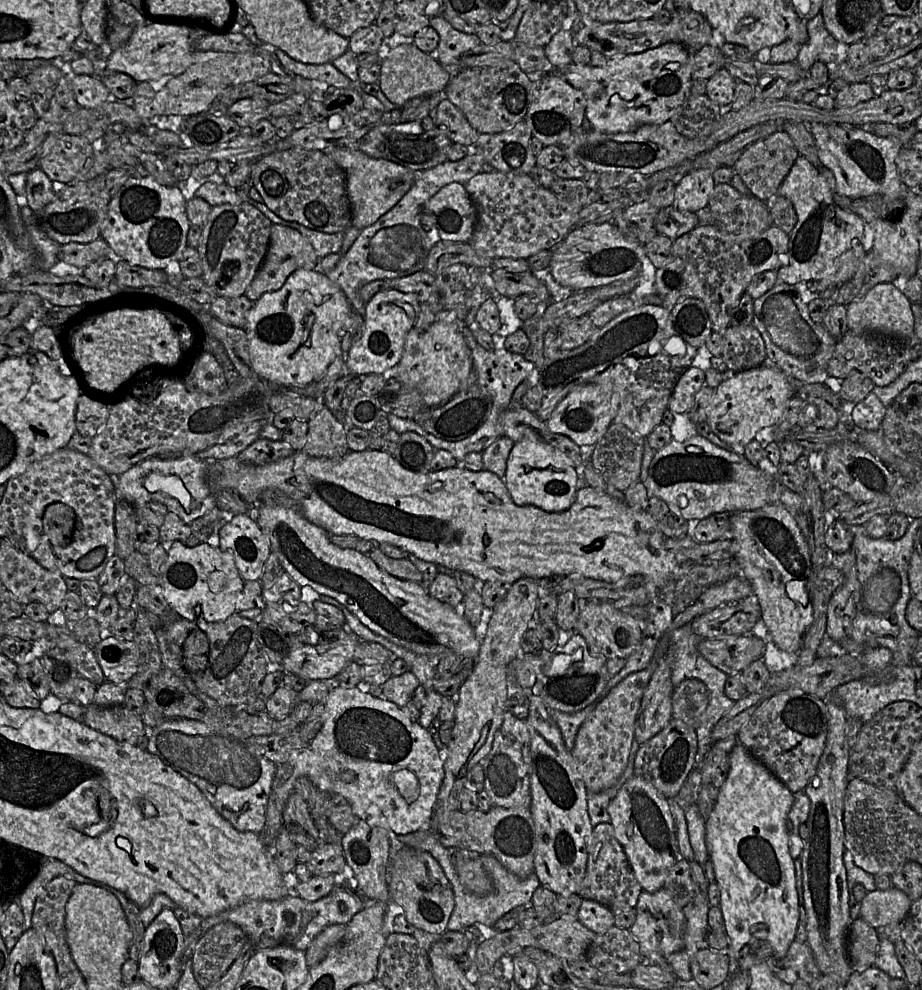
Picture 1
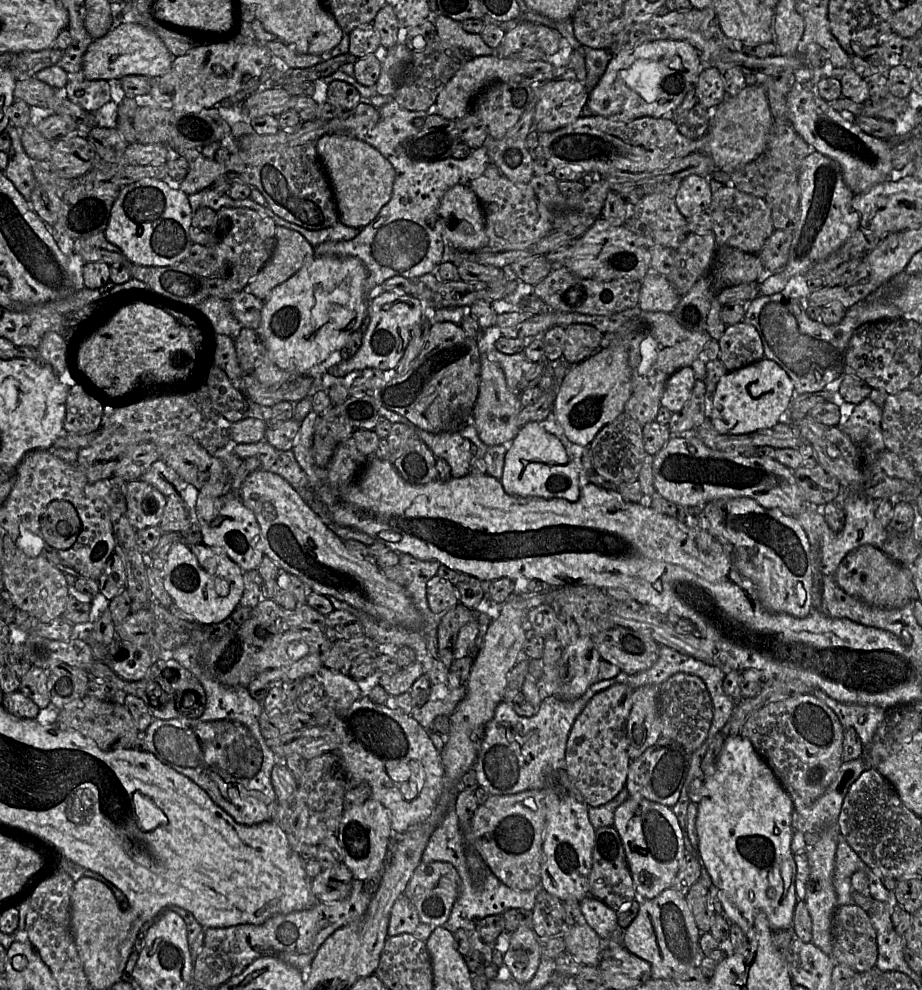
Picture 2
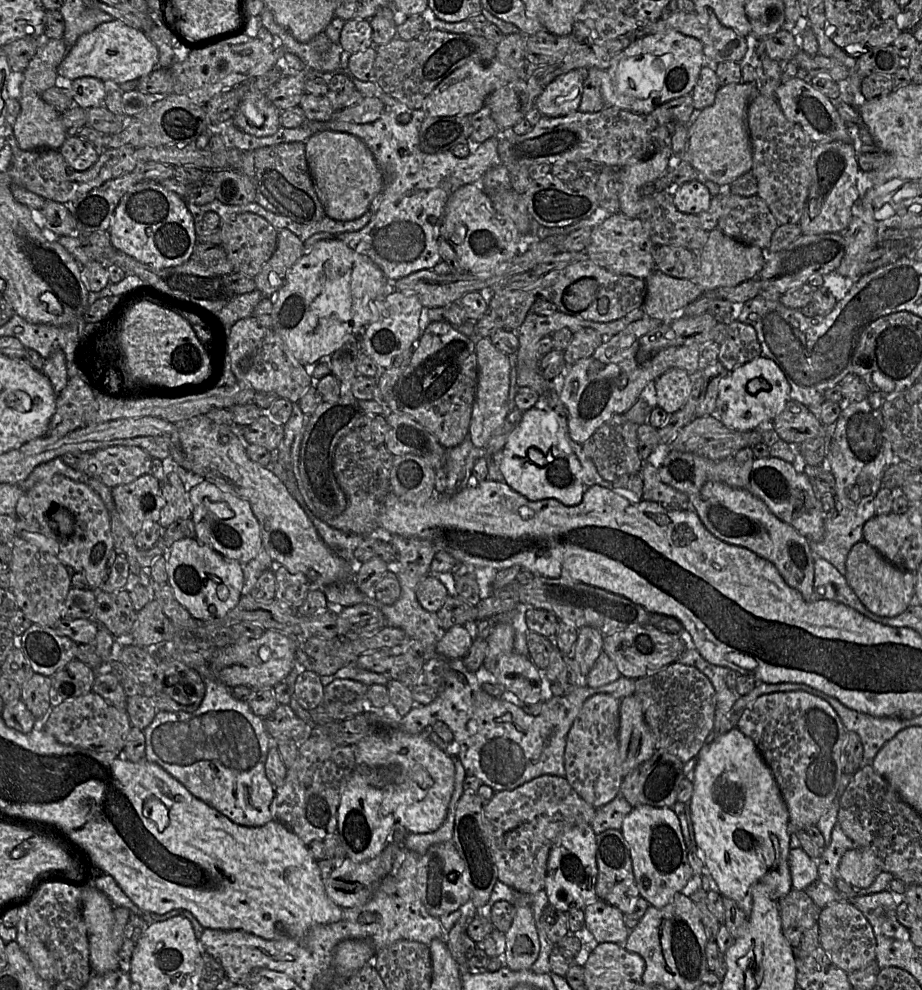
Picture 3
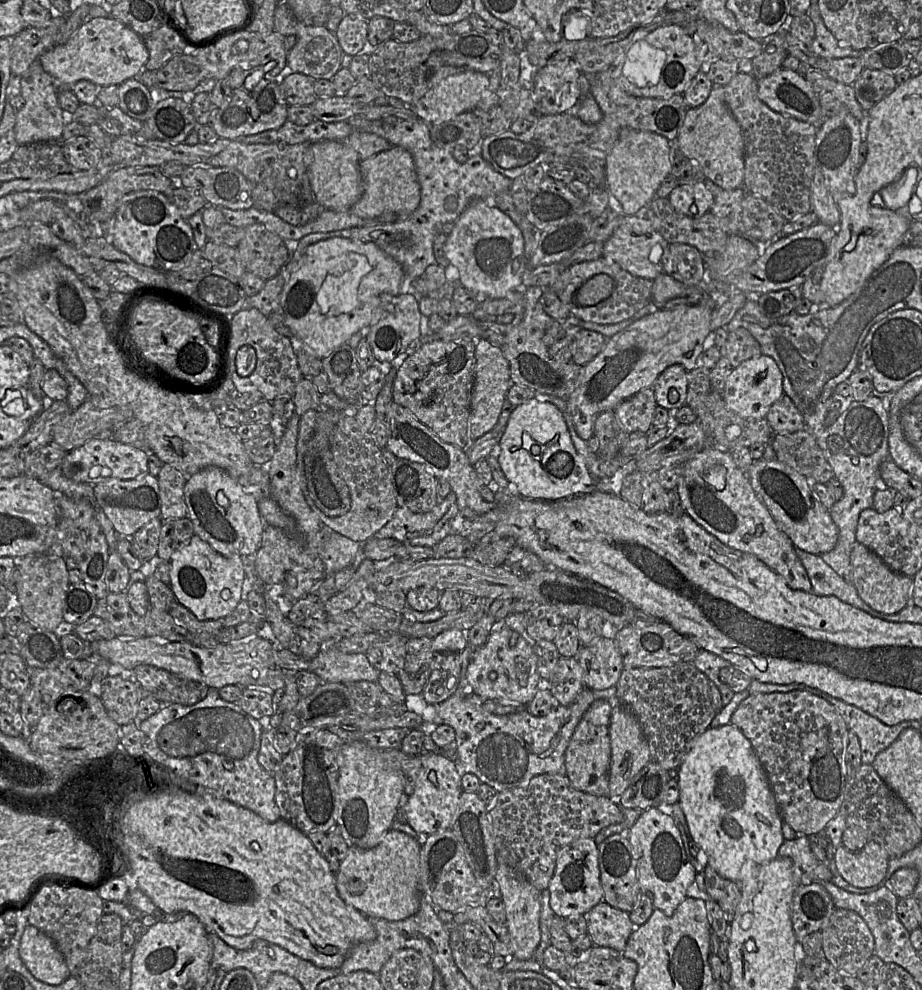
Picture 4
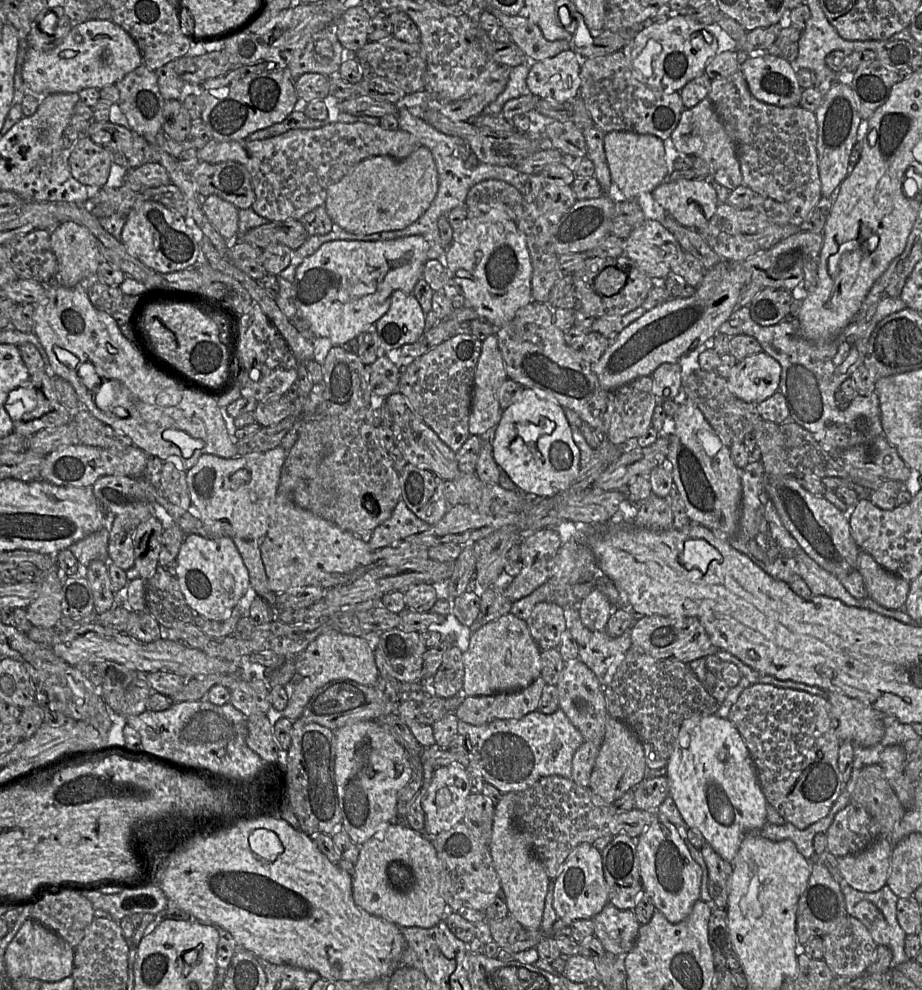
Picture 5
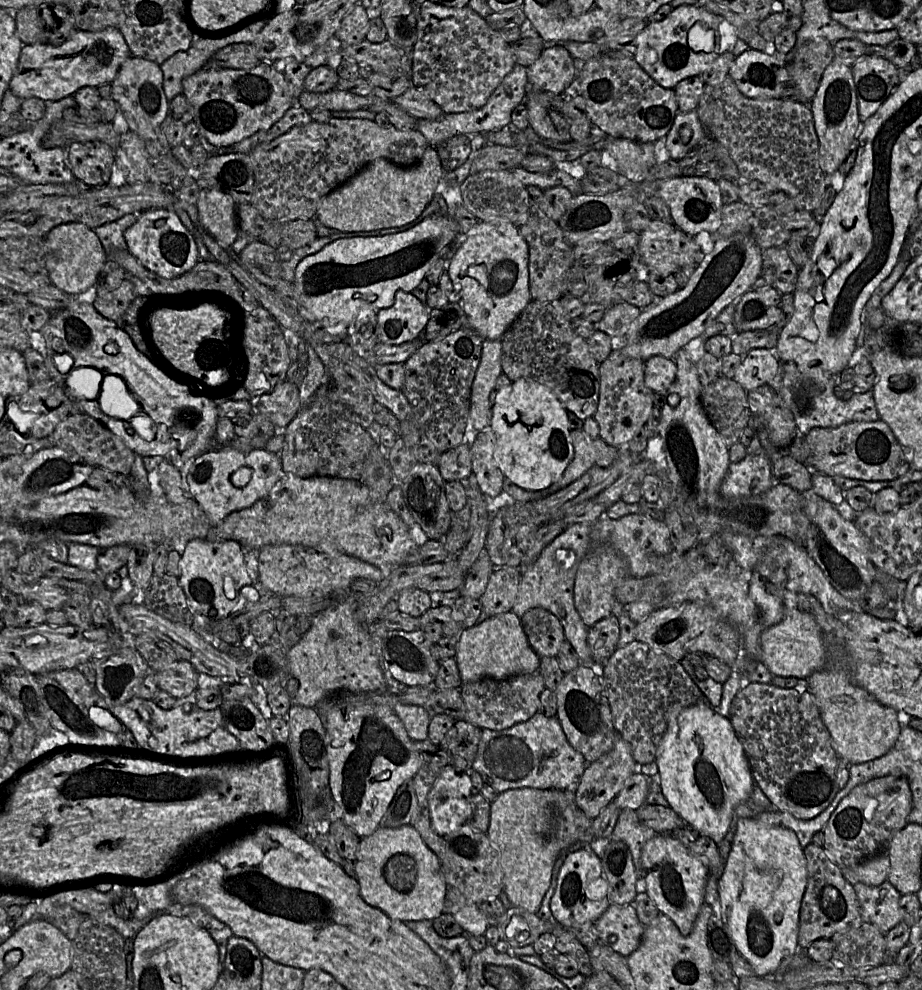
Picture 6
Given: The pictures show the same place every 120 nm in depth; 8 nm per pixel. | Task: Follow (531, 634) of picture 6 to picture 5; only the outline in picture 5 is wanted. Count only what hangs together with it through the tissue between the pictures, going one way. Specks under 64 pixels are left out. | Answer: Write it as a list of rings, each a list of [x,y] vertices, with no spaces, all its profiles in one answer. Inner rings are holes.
[[[551,602],[536,604],[525,622],[541,650],[558,648],[567,629],[564,609]]]

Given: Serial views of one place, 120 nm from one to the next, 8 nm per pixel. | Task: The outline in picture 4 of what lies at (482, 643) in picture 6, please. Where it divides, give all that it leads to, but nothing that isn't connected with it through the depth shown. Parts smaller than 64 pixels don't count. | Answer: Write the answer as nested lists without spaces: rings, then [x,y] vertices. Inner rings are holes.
[[[505,620],[496,621],[486,643],[474,651],[467,667],[466,679],[474,693],[484,700],[527,706],[542,682],[533,642],[506,626]]]

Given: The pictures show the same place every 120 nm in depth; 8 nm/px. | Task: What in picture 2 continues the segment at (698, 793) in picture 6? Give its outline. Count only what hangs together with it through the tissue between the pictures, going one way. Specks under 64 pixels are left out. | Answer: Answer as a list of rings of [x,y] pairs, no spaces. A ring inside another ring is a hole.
[[[741,734],[726,736],[715,773],[702,779],[704,795],[697,804],[696,820],[698,857],[718,890],[724,916],[743,930],[749,943],[753,939],[754,919],[758,911],[766,914],[773,930],[792,929],[797,896],[796,864],[791,851],[794,807],[790,795],[750,740]]]

